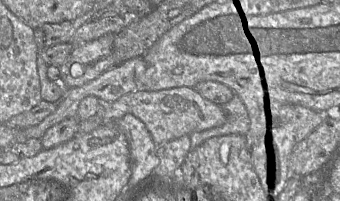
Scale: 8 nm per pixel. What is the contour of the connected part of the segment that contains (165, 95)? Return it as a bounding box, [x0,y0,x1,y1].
[102,87,226,146]

